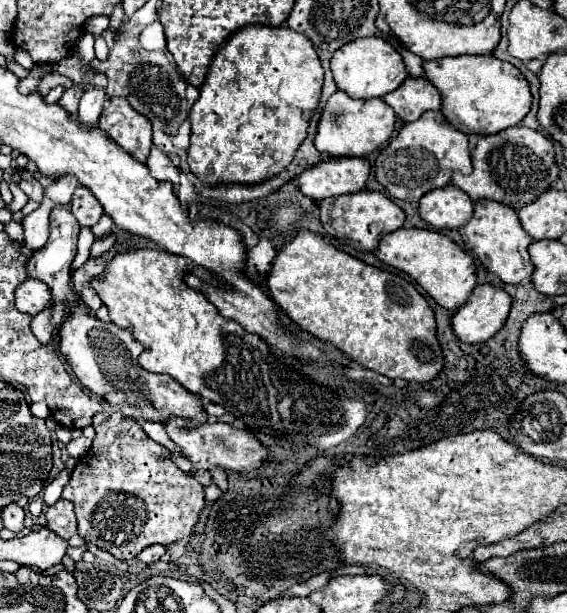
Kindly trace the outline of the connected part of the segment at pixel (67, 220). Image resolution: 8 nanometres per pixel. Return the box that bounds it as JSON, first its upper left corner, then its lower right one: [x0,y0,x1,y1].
[26,206,80,304]

